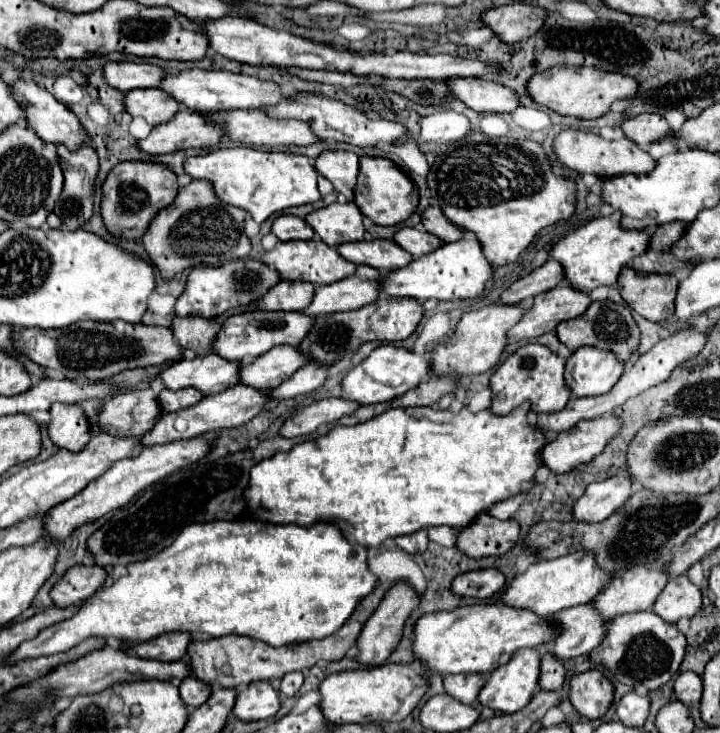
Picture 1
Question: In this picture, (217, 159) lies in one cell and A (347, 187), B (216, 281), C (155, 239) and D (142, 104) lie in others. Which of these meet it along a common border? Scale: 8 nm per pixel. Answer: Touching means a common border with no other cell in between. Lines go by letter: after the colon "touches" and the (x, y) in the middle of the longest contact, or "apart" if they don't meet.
A: touches (314, 167)
B: apart
C: touches (218, 197)
D: apart

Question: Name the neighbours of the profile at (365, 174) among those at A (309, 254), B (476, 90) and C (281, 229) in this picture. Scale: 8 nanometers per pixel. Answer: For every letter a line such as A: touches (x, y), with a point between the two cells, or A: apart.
A: apart
B: apart
C: apart

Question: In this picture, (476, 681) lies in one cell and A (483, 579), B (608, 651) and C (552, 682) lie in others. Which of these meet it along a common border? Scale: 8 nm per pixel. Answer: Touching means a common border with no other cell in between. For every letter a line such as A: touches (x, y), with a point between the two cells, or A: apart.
A: apart
B: apart
C: apart

